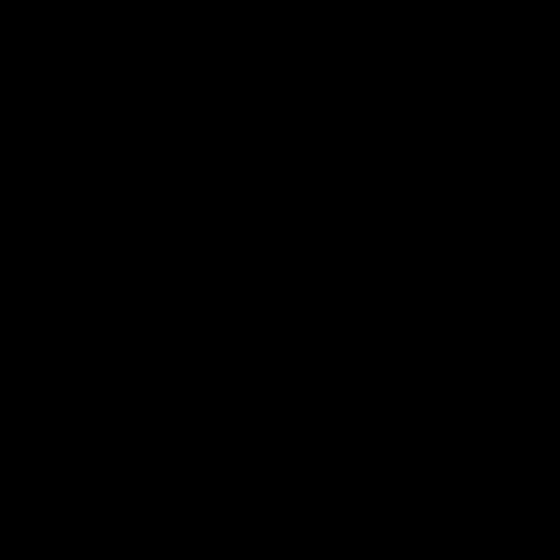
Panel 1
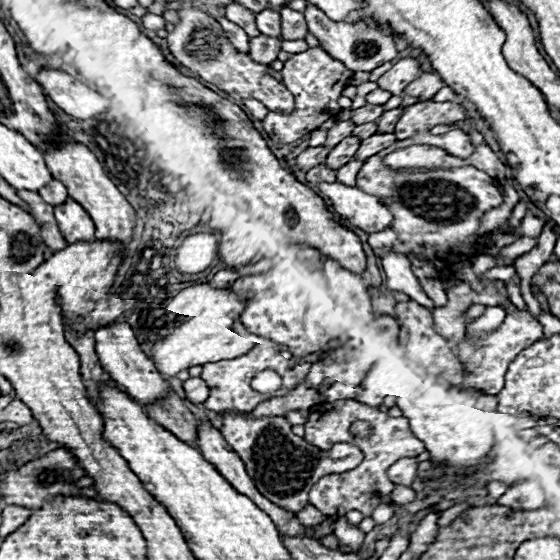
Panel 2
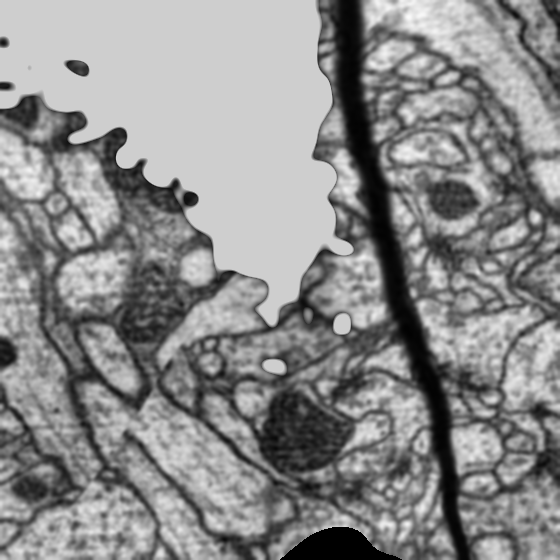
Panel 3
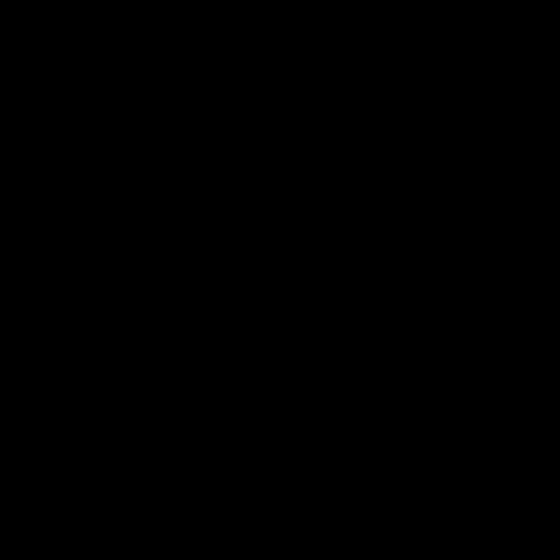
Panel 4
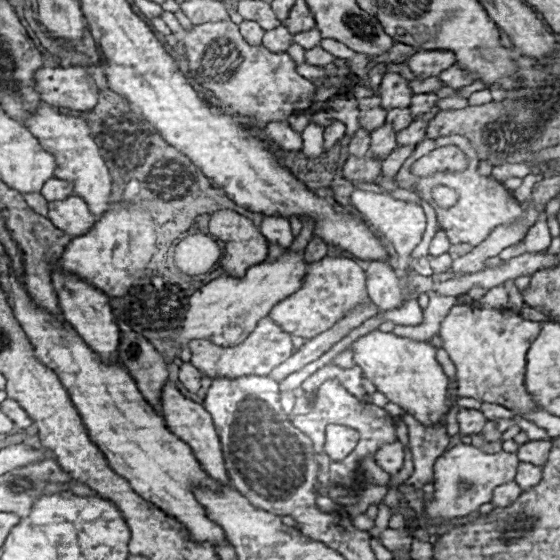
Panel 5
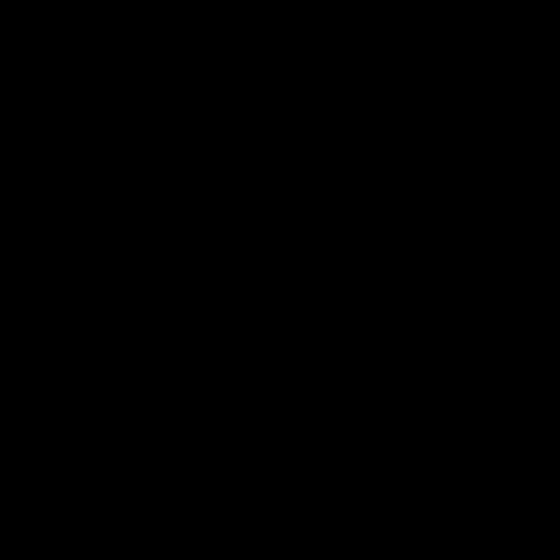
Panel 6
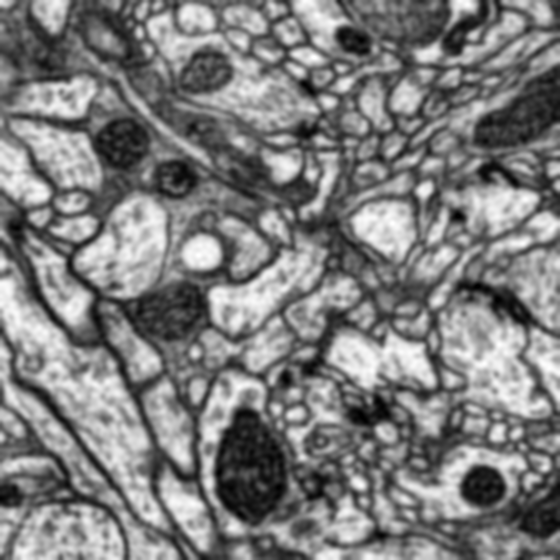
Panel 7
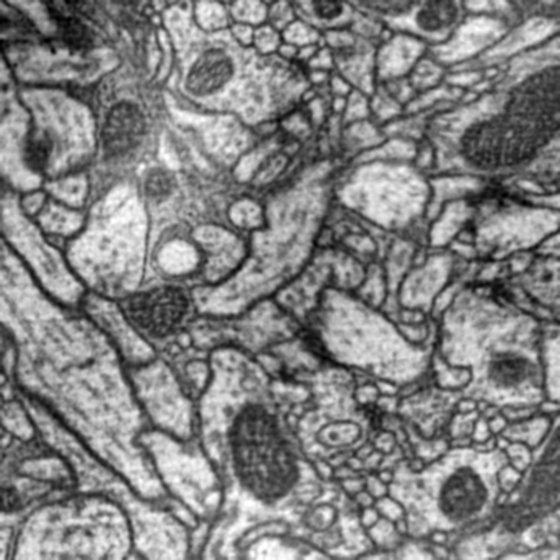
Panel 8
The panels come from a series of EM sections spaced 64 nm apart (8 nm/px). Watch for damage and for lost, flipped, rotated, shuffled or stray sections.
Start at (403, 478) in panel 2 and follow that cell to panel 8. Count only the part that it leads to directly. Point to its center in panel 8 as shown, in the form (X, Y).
(385, 442)

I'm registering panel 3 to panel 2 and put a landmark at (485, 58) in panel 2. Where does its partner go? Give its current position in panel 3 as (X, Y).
(499, 45)

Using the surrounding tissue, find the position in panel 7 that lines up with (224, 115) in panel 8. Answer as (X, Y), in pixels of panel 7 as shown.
(231, 117)

